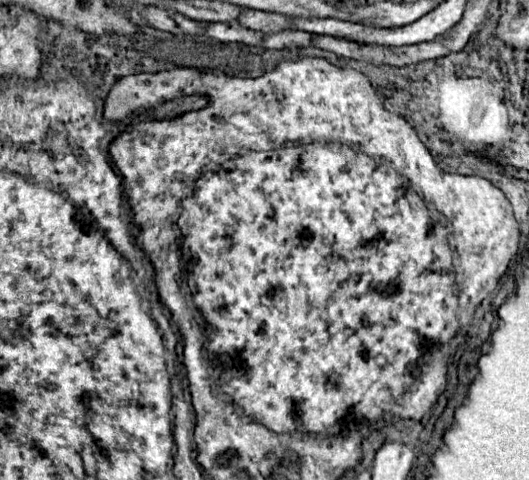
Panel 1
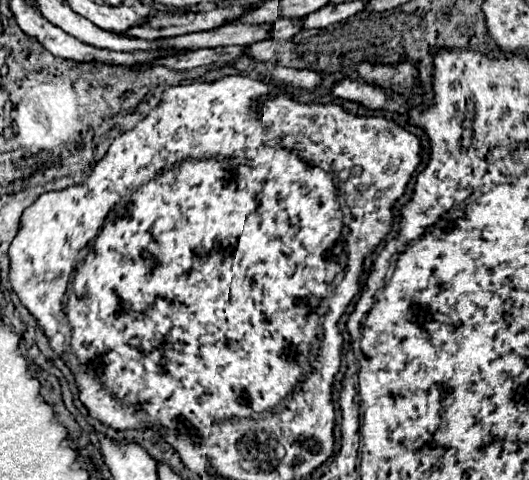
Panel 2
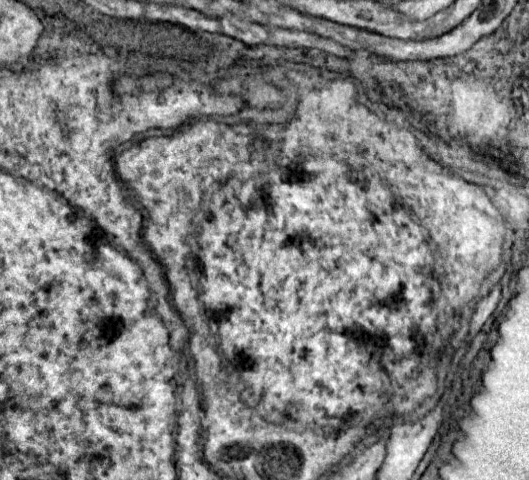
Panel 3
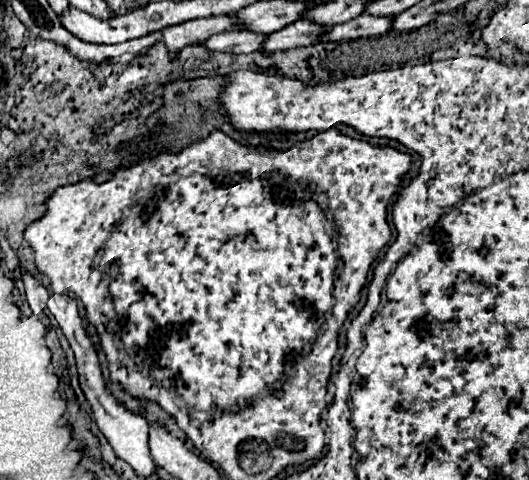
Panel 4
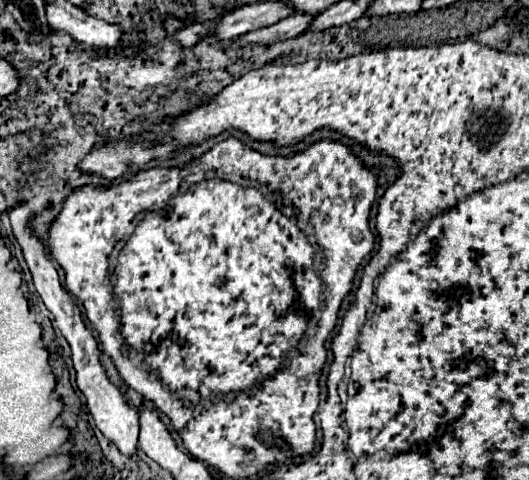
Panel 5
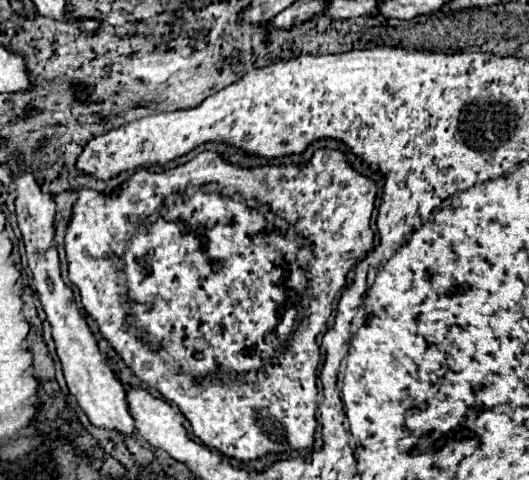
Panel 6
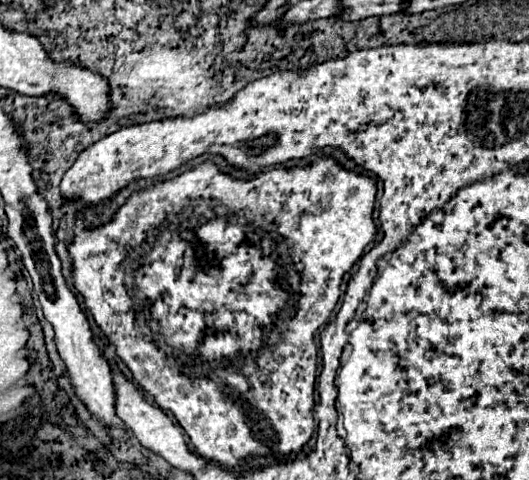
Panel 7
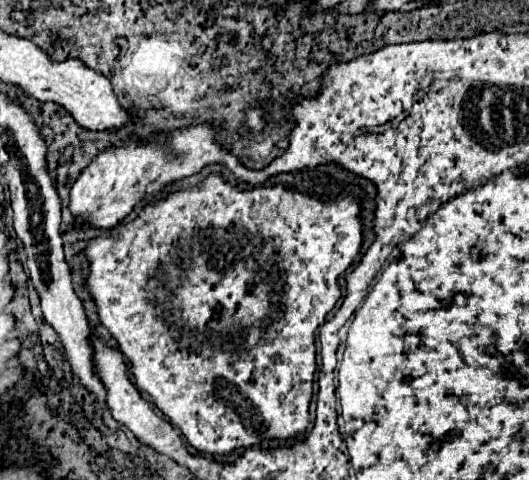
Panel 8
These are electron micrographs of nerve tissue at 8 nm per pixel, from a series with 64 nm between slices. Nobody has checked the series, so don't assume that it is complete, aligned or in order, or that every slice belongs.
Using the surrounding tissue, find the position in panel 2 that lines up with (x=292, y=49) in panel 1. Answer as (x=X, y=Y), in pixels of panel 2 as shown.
(x=244, y=62)

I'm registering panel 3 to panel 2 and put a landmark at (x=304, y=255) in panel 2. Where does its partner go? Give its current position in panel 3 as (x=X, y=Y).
(x=221, y=266)

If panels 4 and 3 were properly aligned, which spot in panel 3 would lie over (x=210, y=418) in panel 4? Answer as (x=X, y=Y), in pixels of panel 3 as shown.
(x=326, y=423)

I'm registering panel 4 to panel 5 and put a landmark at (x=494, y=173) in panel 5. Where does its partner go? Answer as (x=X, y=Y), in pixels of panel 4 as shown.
(x=504, y=164)

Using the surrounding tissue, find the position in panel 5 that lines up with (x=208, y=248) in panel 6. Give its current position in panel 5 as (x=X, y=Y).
(x=215, y=251)

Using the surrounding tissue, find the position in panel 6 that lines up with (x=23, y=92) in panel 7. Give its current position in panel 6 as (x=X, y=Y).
(x=17, y=93)

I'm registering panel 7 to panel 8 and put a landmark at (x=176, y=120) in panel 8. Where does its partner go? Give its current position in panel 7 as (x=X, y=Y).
(x=174, y=120)

